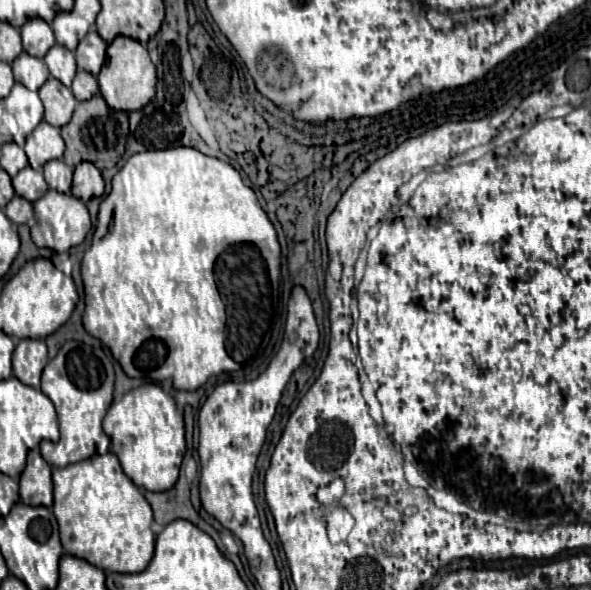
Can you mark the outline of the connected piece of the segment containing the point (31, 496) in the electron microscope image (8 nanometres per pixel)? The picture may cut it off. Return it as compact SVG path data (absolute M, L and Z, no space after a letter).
M38 449L28 451L26 467L20 475L20 501L26 505L52 505L50 465L42 459Z

